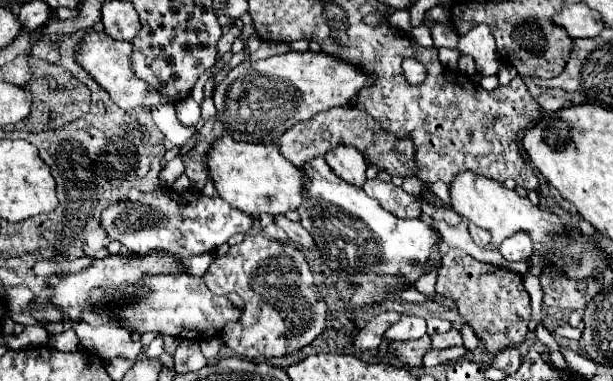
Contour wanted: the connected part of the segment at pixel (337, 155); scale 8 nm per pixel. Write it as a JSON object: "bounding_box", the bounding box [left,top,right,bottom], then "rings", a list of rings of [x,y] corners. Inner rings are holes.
{"bounding_box":[325,147,367,187],"rings":[[[337,147],[335,151],[329,151],[325,155],[325,161],[331,167],[331,171],[337,177],[341,177],[345,183],[351,183],[355,187],[365,185],[367,163],[365,163],[363,155],[359,155],[359,151],[355,151],[355,147]]]}

